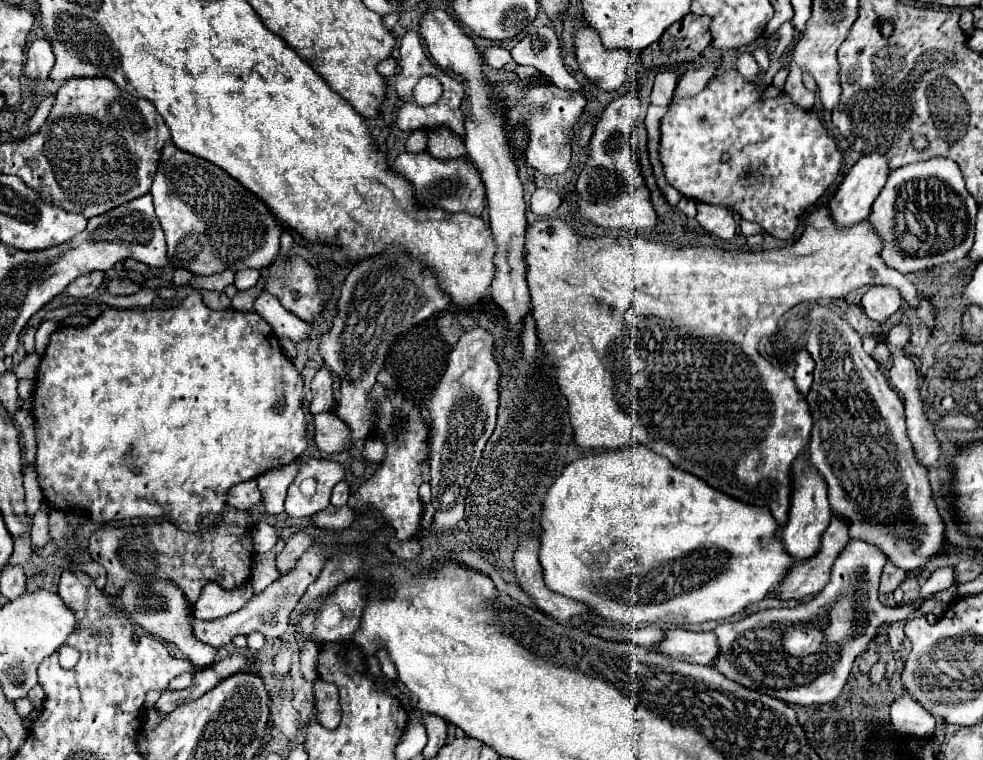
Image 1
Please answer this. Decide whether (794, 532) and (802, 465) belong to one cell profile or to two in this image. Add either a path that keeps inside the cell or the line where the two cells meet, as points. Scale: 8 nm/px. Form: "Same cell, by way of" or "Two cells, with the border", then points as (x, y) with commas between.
Same cell, by way of (805, 498)

